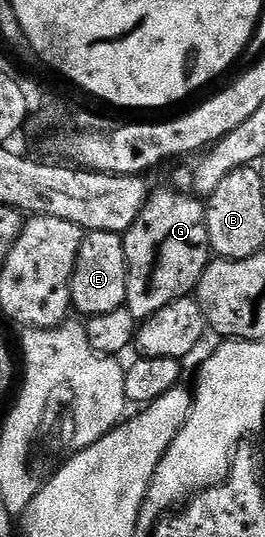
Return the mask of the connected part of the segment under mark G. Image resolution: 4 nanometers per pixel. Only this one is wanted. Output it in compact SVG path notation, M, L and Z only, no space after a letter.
M154 190L123 235L129 274L124 306L139 321L159 313L171 301L192 296L211 262L205 203L180 190L168 190Z

